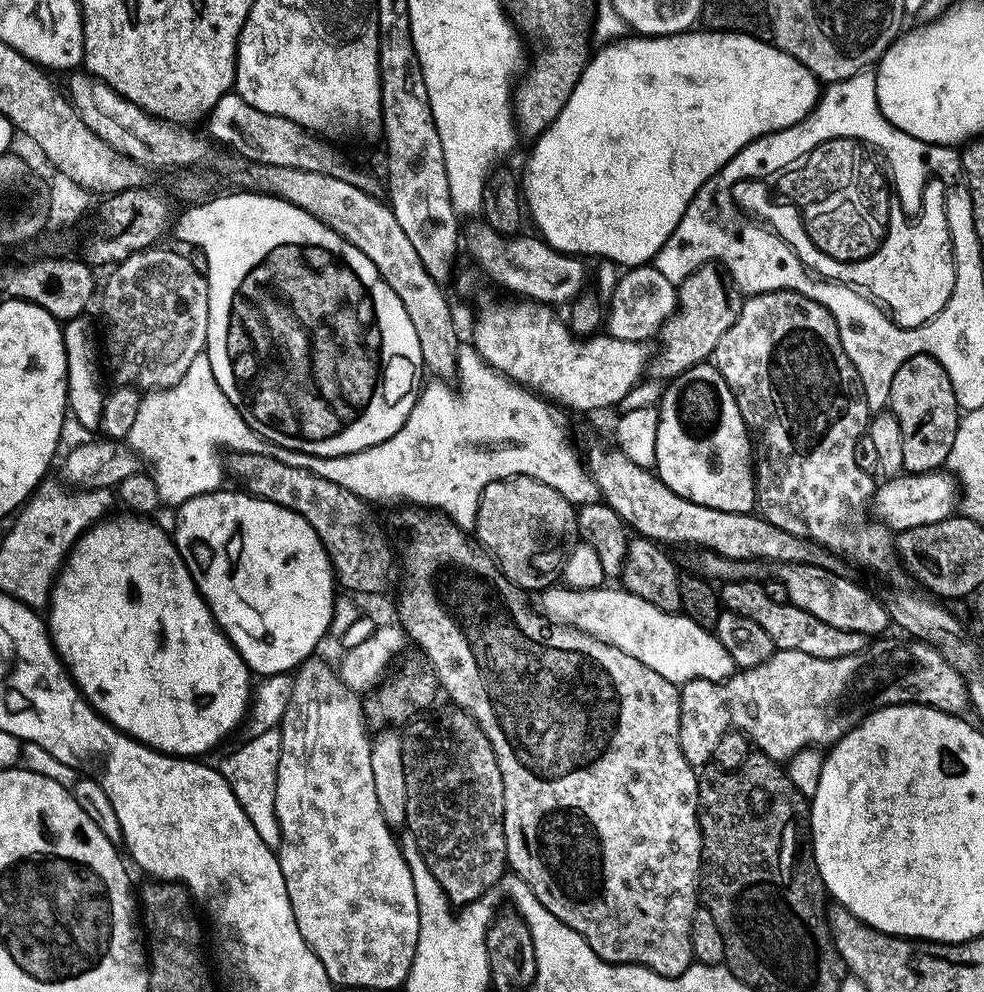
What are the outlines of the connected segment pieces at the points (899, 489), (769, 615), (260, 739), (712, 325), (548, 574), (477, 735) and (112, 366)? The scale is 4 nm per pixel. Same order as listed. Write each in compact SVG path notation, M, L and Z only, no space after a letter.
M947 470L934 472L910 472L885 479L877 487L871 501L871 511L879 523L884 524L893 533L899 534L914 526L926 526L930 522L942 522L957 511L961 499L959 483Z
M755 579L727 581L719 589L718 595L721 605L727 611L742 614L758 622L758 626L762 626L762 630L770 634L773 645L780 650L798 650L814 658L846 658L846 654L858 654L870 643L869 637L858 634L854 630L838 630L838 626L826 626L822 618L814 618L814 614L806 614L806 610L794 606L791 602L783 604L766 598L763 583Z
M279 727L259 734L253 740L245 739L241 748L236 748L221 764L218 770L224 775L224 781L230 786L234 798L246 810L254 830L262 834L262 842L276 850L280 847L280 827L276 817L276 779L278 778L278 758L282 754L282 738Z
M719 262L703 264L678 285L676 311L660 327L660 353L655 353L650 364L653 380L667 382L690 370L696 364L705 363L715 353L718 341L738 318L744 308L745 297L727 268Z
M511 476L482 490L474 536L511 584L521 590L543 590L561 579L568 553L578 543L576 514L577 509L558 490L529 476Z
M448 706L445 712L437 714L433 720L420 720L424 718L416 718L407 725L408 732L403 733L404 737L404 753L402 754L402 766L406 766L406 794L408 801L406 802L406 818L404 824L406 828L412 831L414 846L422 854L422 858L426 862L426 866L430 870L430 874L434 874L434 878L438 878L438 882L442 886L442 890L447 894L448 899L453 905L463 906L471 904L479 896L484 896L488 892L493 891L501 883L502 877L506 872L506 842L504 841L504 787L502 786L502 770L498 770L498 762L494 750L490 746L490 738L486 738L486 734L478 726L476 719L469 712L455 706Z
M153 246L115 265L100 292L104 322L102 354L106 356L107 373L109 370L115 385L132 386L144 392L176 385L194 358L205 351L208 342L208 279L190 259L162 247Z

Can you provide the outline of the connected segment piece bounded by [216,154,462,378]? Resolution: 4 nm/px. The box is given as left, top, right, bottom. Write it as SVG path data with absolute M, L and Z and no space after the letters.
M235 154L224 155L228 156L217 158L216 168L228 176L234 175L240 183L237 185L285 200L293 208L301 208L304 213L318 218L330 230L358 246L358 250L362 250L362 254L378 266L378 274L382 274L386 286L402 298L402 306L406 306L414 334L418 334L418 346L422 346L425 369L436 378L457 375L456 353L462 341L456 337L456 320L444 297L445 289L426 274L426 266L422 266L418 250L414 250L410 238L406 238L402 226L398 226L398 218L394 218L391 207L383 199L375 200L377 197L373 193L330 174L314 174L310 170L294 170L290 166L253 164L251 160Z

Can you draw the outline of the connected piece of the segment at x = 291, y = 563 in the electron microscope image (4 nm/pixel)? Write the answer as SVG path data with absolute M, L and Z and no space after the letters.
M243 490L224 491L207 492L198 498L190 498L185 504L179 505L177 512L180 513L176 516L176 532L174 531L176 549L180 551L184 565L188 567L194 578L196 589L202 593L205 602L208 603L208 608L212 611L213 618L216 619L216 625L222 629L229 642L236 647L238 654L246 662L248 671L260 678L280 673L291 673L293 670L299 669L300 665L315 653L312 651L319 646L320 639L324 635L326 637L329 635L334 606L338 599L338 581L335 572L332 570L332 563L318 538L318 534L314 534L314 526L310 526L310 522L306 522L306 518L302 518L302 514L294 514L294 510L286 510L269 500L250 496Z

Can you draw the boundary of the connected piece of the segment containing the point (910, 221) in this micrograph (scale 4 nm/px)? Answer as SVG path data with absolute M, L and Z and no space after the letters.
M943 179L928 181L923 204L915 218L909 218L898 206L889 207L888 230L884 239L865 260L839 260L837 264L828 264L823 254L804 256L801 262L817 277L849 285L867 294L886 309L893 324L900 328L917 328L933 323L950 300L955 284L955 258L946 218L945 189Z

